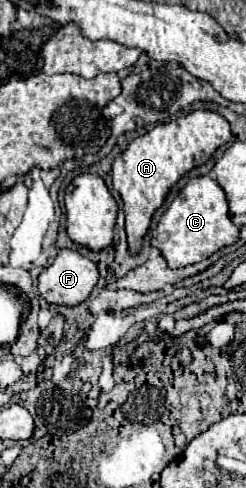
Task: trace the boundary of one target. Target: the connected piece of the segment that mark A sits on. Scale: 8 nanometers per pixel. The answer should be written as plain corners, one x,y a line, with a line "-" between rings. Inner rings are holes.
193,111
175,121
157,125
149,133
133,139
129,147
113,161
113,187
119,191
125,205
125,231
131,255
139,253
153,213
163,205
171,187
193,167
207,163
213,151
225,145
229,139
229,123
217,111

